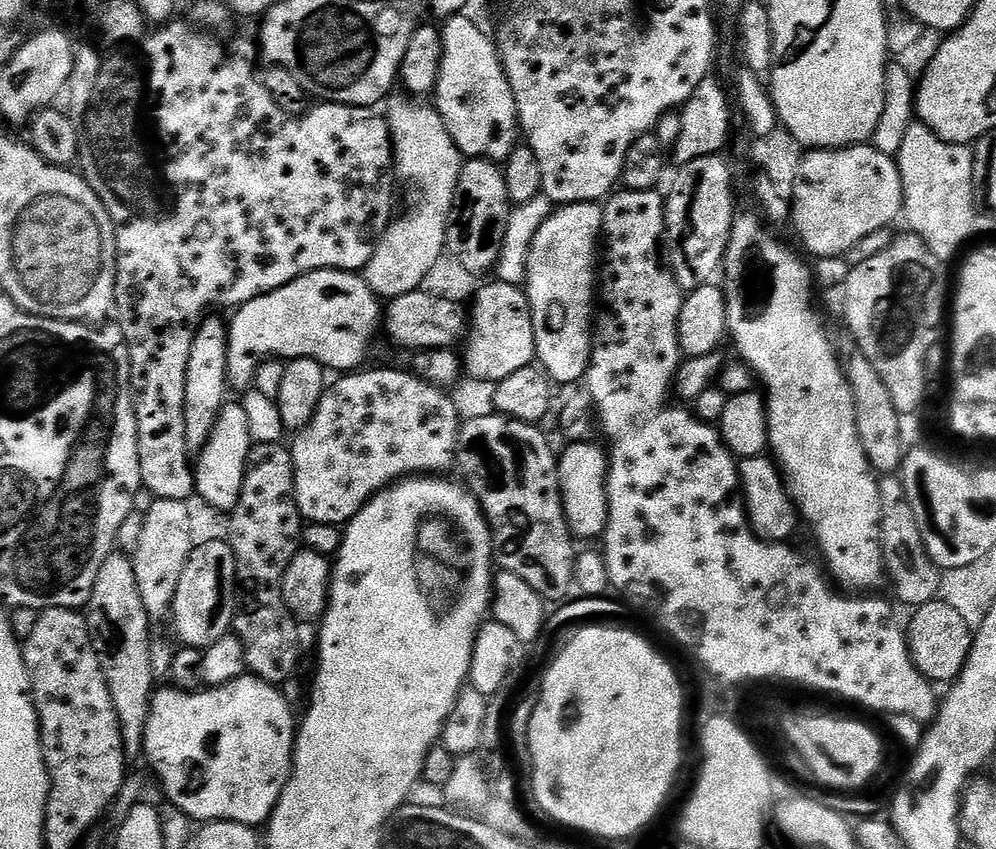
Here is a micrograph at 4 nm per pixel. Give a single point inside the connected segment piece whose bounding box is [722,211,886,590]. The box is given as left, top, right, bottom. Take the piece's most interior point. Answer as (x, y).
(812, 431)

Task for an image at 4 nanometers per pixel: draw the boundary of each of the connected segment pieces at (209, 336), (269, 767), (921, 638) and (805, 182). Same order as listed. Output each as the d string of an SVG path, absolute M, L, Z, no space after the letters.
M205 319L196 332L194 342L190 346L190 362L186 366L186 446L189 453L199 454L210 438L210 430L214 430L214 422L218 422L218 414L223 410L226 397L230 392L228 382L228 325L222 319Z
M245 674L234 682L218 688L205 687L204 692L183 692L180 688L164 688L153 695L152 709L150 710L150 722L146 722L146 738L144 739L144 756L152 763L156 771L155 779L166 797L167 803L172 804L178 810L182 810L193 822L211 822L214 820L229 820L230 822L242 822L253 826L267 825L272 816L274 806L282 794L282 790L288 781L288 775L292 772L292 751L296 745L297 717L292 717L292 708L288 700L283 696L281 689L275 684L267 684L256 676Z
M939 598L915 609L911 615L912 621L906 624L906 635L907 653L912 657L912 665L933 685L951 685L960 677L968 661L974 639L973 628L962 618L962 614Z
M857 146L847 150L812 150L798 166L797 181L790 201L790 224L796 227L801 242L813 252L813 257L843 257L867 236L882 231L896 219L899 221L904 211L903 198L897 161L873 146Z

